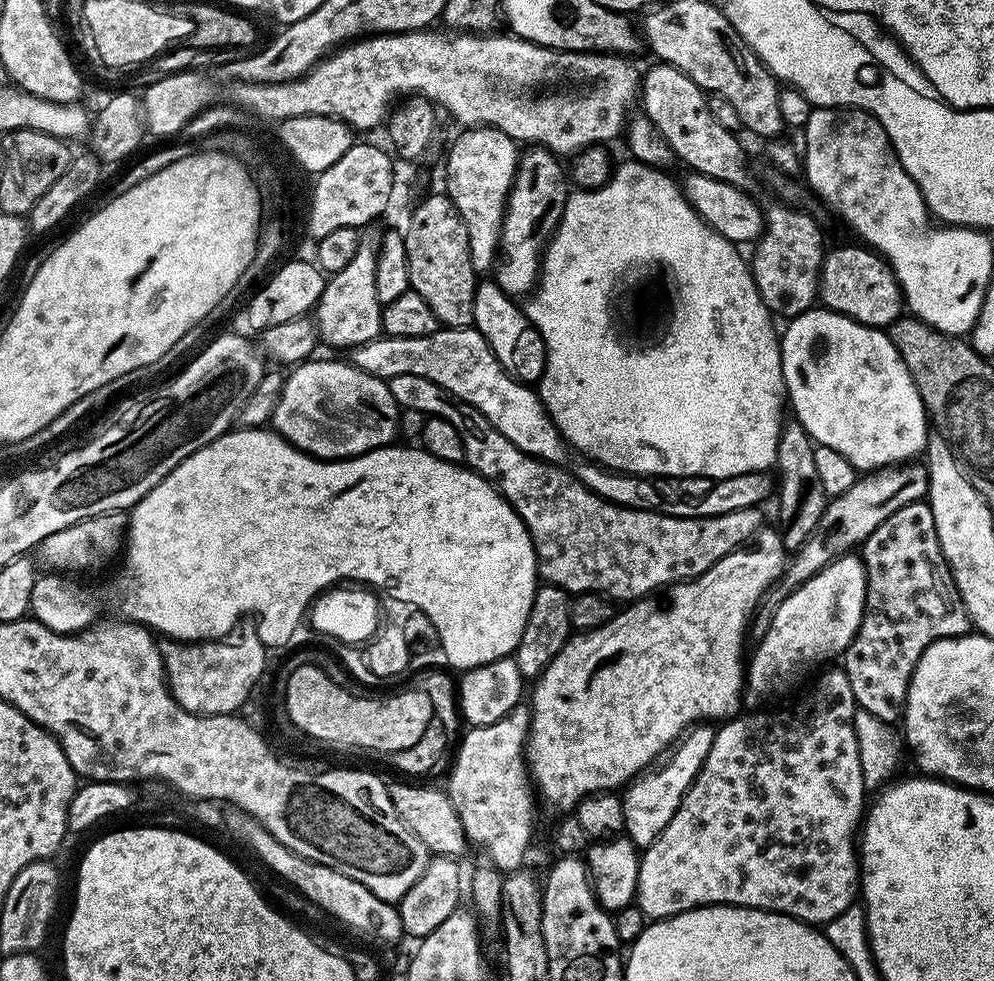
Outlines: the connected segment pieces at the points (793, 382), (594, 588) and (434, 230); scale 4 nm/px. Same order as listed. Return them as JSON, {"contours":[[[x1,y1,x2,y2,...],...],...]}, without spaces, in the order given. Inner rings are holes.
{"contours":[[[813,306,808,312,791,317,785,324,788,325,782,328,780,336,780,357,784,371,786,400,791,411,792,408,796,411,793,412,794,419,804,427,819,447,838,450,838,454,842,454,842,458,846,458,846,462,850,462,850,466,854,466,860,474,874,472,877,468,890,468,894,464,912,462,923,453,930,431,928,414,924,411,924,403,914,386,914,378,910,378,910,370,906,370,906,362,902,362,898,350,894,350,894,342,890,342,887,331,872,328,869,324,859,324,857,320,852,320,840,312,832,312,823,306]],[[398,374,387,382,401,409,441,416,458,430,467,467,490,481,524,519,536,547,539,579,569,594,599,592,613,602,642,600,657,590,710,570,710,566,731,552,743,549,765,523,760,508,734,510,734,514,710,518,678,518,651,510,623,508,596,496,567,467,547,464,518,450,474,406,457,400,442,386,430,382,430,378]],[[447,194,428,196,412,209,410,230,404,236,406,262,410,266,411,291,422,294,422,299,434,310,434,318,446,328,470,328,474,325,474,294,478,273,470,262,470,238,466,234,466,222,458,214,454,202]]]}

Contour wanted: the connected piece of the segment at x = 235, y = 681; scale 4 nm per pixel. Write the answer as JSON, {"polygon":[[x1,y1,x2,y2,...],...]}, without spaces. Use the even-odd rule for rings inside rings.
{"polygon":[[236,630,227,638,218,640,183,640,165,639,160,644,160,654,164,658,164,677,168,680,168,688,172,697,186,710,199,716,231,716,239,713,247,696,257,687,260,675,264,672,264,652,266,645,260,641,255,631,240,632]]}

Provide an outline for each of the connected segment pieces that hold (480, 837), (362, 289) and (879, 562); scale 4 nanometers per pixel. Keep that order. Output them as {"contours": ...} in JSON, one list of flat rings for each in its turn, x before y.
{"contours":[[[517,706,498,718,498,722,469,727,446,785,450,802,458,810,458,818,462,818,462,830,468,835,469,845,477,844,480,852,489,856,504,874,525,863,524,855,532,844,532,811,537,801,526,759,531,721,531,711]],[[365,231,358,242,354,258,344,269,331,273,327,277,324,292,314,309,314,323,321,341,332,348,351,350,377,340,382,335,382,306,378,302,378,293,374,287,376,269,376,251,380,249,380,236]],[[924,500,902,506,902,510,890,514,890,518,886,518,886,522,882,522,882,526,878,526,878,530,864,540,862,559,868,571,864,617,855,638,844,651,842,667,850,678,850,690,854,690,858,708,869,711,878,719,896,722,903,717,904,700,922,654,934,640,969,635,968,611,964,608,964,600,956,589,952,571,948,569,942,554,942,546,934,530,934,514]]]}

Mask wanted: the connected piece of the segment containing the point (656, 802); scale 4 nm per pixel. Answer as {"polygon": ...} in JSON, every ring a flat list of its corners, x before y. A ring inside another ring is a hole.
{"polygon":[[704,722,693,727,675,745,676,753,661,768,653,767,651,770,645,771,623,789,623,831,637,849,649,848,658,838,658,834,662,834,662,830,666,830,670,818,674,818,682,798,687,794,688,787,692,785,692,779,700,773,701,766,706,762,706,754,710,754,710,746,715,737,716,733,711,723]]}

